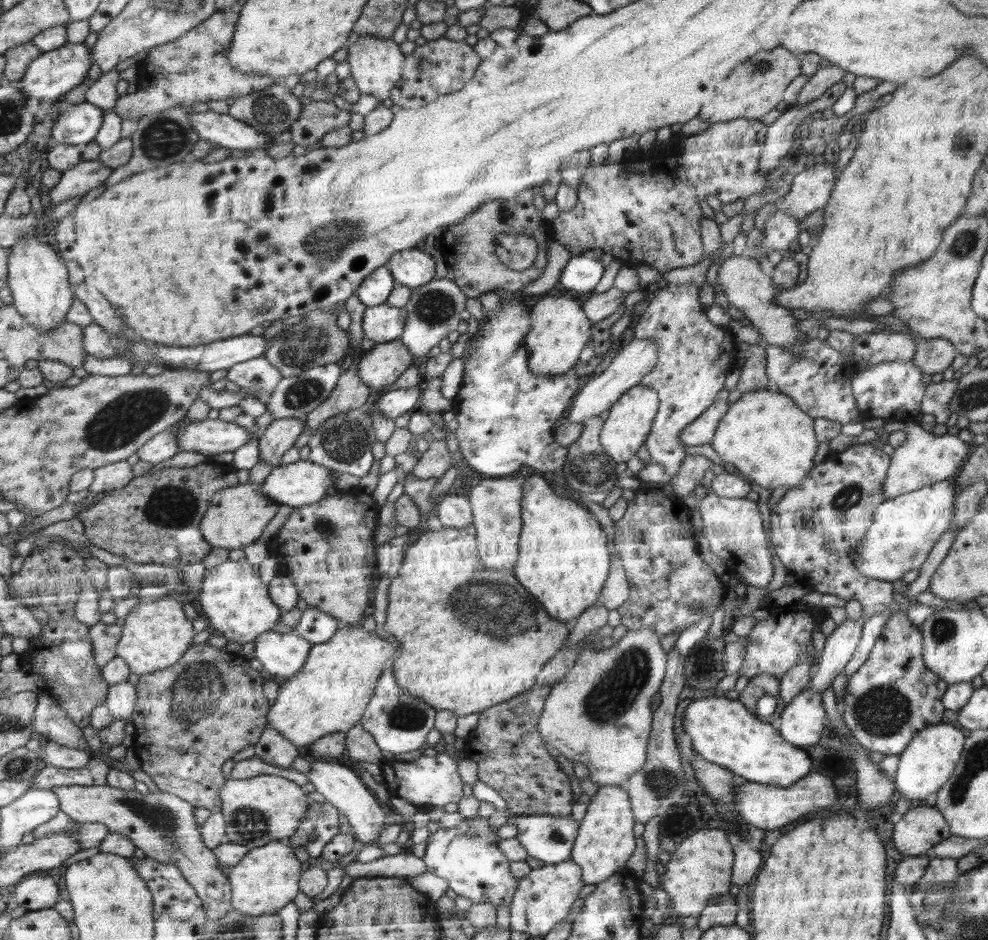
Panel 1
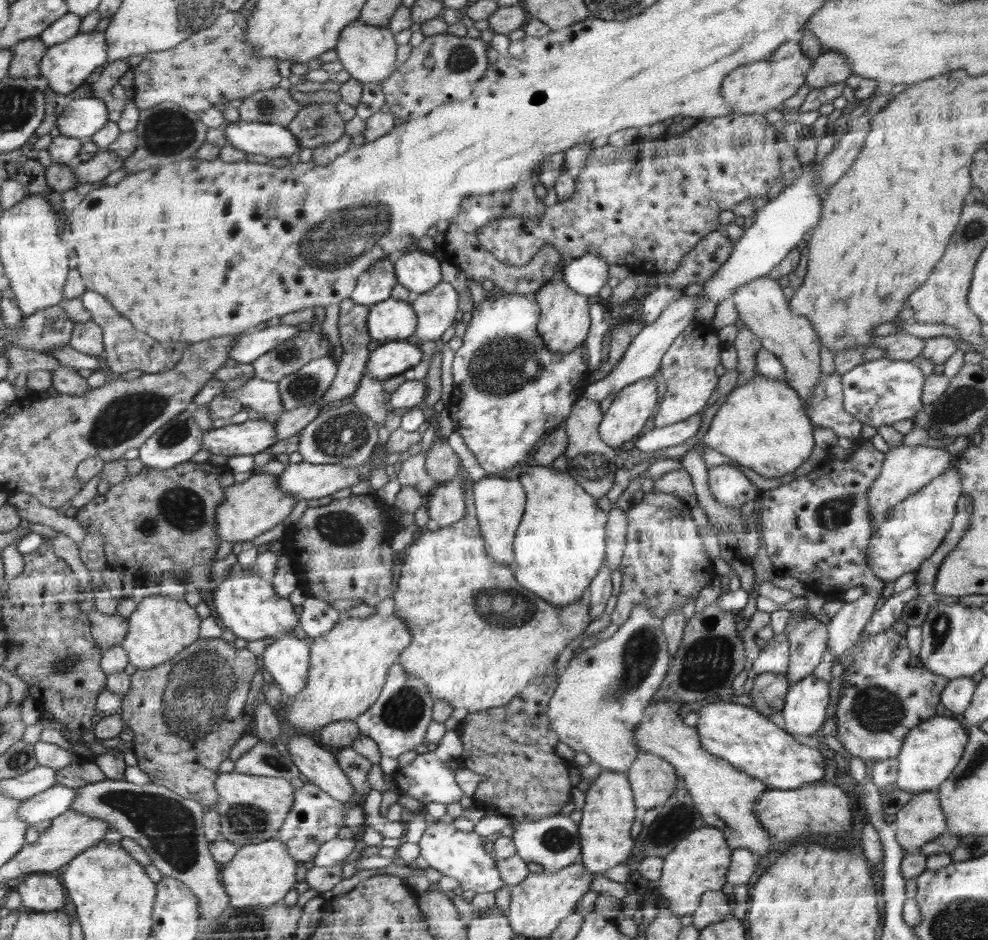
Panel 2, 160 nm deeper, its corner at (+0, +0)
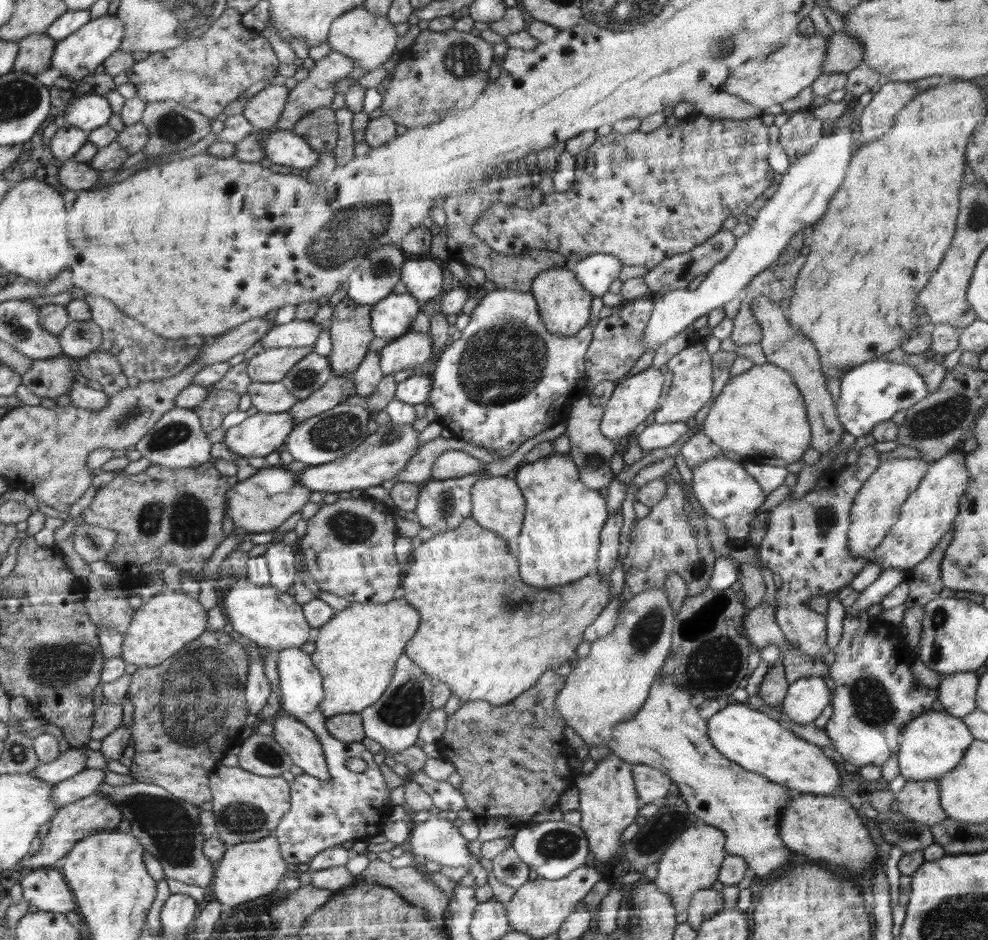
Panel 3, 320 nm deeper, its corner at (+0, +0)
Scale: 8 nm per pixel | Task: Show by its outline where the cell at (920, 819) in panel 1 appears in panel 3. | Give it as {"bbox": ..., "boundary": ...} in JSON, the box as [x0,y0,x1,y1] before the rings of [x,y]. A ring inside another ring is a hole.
{"bbox":[897,781,947,825],"boundary":[[[907,781],[897,793],[898,812],[916,824],[937,825],[947,818],[939,800],[938,782]]]}

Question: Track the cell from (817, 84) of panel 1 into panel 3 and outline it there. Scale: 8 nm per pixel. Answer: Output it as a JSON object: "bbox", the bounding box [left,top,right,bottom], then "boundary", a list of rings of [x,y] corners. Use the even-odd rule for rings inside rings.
{"bbox":[823,31,864,73],"boundary":[[[846,31],[834,33],[828,40],[823,73],[846,73],[857,68],[864,59],[864,47]]]}

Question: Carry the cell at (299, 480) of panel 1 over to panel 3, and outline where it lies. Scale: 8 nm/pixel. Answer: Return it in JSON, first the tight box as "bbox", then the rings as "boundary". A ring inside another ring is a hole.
{"bbox":[299,424,419,492],"boundary":[[[385,424],[369,434],[362,444],[342,458],[337,458],[326,464],[308,467],[299,473],[299,481],[310,490],[331,492],[348,492],[358,488],[366,489],[370,486],[381,485],[384,480],[396,481],[399,472],[405,469],[411,458],[418,453],[419,433],[414,430],[414,425]]]}

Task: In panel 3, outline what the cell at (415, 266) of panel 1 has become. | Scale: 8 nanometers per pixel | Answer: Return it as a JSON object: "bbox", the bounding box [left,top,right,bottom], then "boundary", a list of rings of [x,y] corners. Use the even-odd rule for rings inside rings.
{"bbox":[401,260,442,302],"boundary":[[[410,260],[402,266],[401,281],[418,302],[428,302],[442,290],[442,270],[432,260]]]}

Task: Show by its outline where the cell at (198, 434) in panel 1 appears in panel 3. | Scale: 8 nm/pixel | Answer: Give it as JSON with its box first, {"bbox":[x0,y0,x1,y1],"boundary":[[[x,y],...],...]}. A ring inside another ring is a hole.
{"bbox":[222,412,295,457],"boundary":[[[258,412],[226,429],[222,443],[242,457],[266,457],[285,444],[295,427],[295,420],[290,413]]]}

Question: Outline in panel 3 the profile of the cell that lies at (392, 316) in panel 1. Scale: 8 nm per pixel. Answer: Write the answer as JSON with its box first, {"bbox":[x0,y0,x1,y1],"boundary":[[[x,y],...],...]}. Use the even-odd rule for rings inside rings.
{"bbox":[373,293,420,340],"boundary":[[[391,293],[373,306],[373,334],[387,340],[403,337],[410,332],[411,324],[420,311],[420,302],[409,293]]]}

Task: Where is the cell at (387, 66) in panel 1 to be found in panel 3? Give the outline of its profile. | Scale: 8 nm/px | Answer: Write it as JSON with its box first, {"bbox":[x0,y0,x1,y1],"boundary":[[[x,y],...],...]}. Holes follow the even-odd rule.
{"bbox":[328,5,398,72],"boundary":[[[360,5],[342,13],[340,17],[332,22],[328,44],[332,50],[344,53],[349,56],[348,58],[352,58],[356,70],[360,68],[370,72],[380,68],[388,60],[388,56],[394,52],[396,40],[398,40],[396,30],[390,24],[387,16],[376,16],[364,5]]]}

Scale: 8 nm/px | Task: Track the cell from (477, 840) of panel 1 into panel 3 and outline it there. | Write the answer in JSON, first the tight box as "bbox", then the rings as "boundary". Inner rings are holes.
{"bbox":[409,813,486,886],"boundary":[[[433,813],[426,822],[413,825],[409,835],[410,848],[415,855],[434,860],[444,866],[466,866],[468,876],[474,877],[475,884],[486,886],[486,870],[478,864],[478,857],[466,848],[466,838],[452,826],[452,817],[440,820]]]}

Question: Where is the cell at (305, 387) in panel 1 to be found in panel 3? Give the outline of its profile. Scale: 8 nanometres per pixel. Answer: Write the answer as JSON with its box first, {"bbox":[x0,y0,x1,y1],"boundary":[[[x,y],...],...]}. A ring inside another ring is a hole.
{"bbox":[281,351,332,401],"boundary":[[[312,351],[285,374],[281,383],[297,401],[302,401],[317,392],[332,375],[329,358]]]}

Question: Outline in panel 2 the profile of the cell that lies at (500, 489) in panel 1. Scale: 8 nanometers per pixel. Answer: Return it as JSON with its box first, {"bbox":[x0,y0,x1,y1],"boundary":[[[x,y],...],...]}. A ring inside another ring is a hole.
{"bbox":[473,474,527,562],"boundary":[[[492,474],[473,484],[473,497],[486,550],[490,550],[490,554],[494,554],[490,557],[498,562],[510,562],[516,556],[516,548],[513,545],[525,511],[527,498],[524,487],[518,479],[495,477]]]}

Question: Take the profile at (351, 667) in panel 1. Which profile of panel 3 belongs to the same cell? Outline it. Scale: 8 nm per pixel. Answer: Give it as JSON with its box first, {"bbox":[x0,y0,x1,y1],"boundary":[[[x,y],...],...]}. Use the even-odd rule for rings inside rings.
{"bbox":[312,598,420,718],"boundary":[[[404,598],[387,603],[349,603],[323,624],[315,642],[312,661],[322,674],[325,698],[319,711],[326,718],[342,713],[359,713],[385,694],[393,680],[397,661],[405,652],[408,640],[416,636],[420,624],[418,612]]]}

